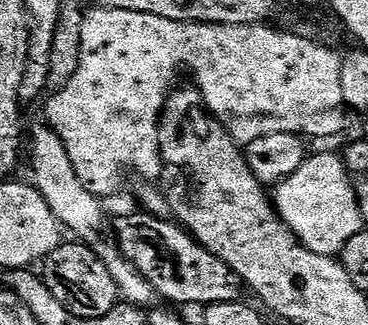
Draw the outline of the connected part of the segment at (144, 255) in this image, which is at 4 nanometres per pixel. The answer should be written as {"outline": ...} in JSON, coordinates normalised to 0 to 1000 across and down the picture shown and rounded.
{"outline":[[[375,646],[364,665],[334,668],[321,683],[318,717],[313,717],[318,760],[367,818],[367,831],[378,831],[378,843],[389,843],[389,855],[399,855],[399,868],[410,868],[418,902],[435,920],[438,911],[448,920],[440,926],[457,929],[470,942],[492,942],[481,935],[546,935],[543,942],[565,942],[592,935],[595,929],[655,923],[660,911],[655,905],[655,892],[660,898],[660,871],[652,852],[633,837],[628,818],[617,818],[617,806],[584,794],[584,782],[563,772],[489,689],[467,674],[459,674],[462,680],[438,674],[448,671],[427,658],[408,658],[391,646]]]}

